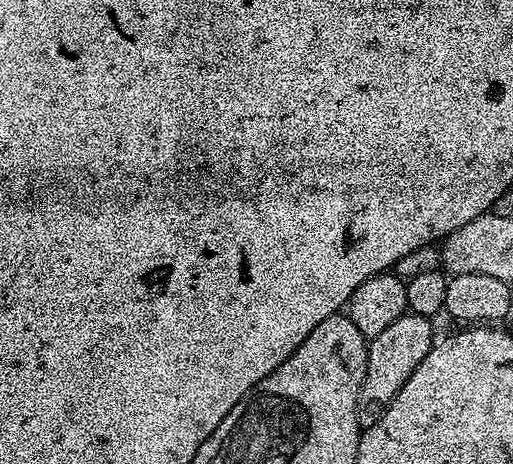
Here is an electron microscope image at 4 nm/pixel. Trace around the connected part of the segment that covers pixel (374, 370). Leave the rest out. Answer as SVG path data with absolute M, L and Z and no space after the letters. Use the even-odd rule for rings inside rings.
M411 312L404 313L394 320L390 328L378 332L368 343L368 359L366 360L366 376L362 380L362 388L358 392L358 424L362 428L372 426L386 412L388 405L398 396L402 384L410 380L414 368L426 360L430 348L434 345L432 338L432 318Z

